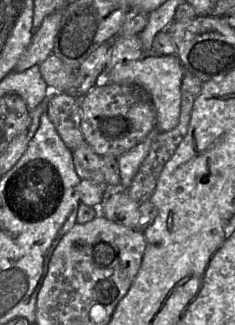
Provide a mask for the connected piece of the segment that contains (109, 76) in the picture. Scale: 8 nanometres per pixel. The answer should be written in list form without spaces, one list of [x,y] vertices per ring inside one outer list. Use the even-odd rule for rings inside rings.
[[[176,55],[146,56],[114,68],[104,70],[103,78],[98,81],[104,84],[133,84],[143,88],[149,95],[156,112],[156,129],[160,133],[172,130],[179,121],[181,104],[181,84],[185,68]]]

